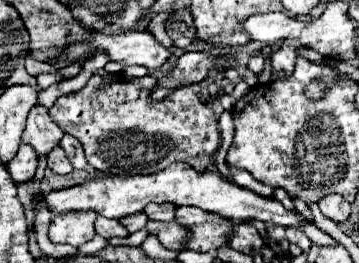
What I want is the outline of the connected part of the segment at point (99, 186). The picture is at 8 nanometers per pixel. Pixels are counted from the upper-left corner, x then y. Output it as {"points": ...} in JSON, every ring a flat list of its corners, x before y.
{"points":[[183,162,171,164,169,168,157,174,149,174,149,176,145,174,143,176,107,176,99,180,89,180,89,182,71,186,71,188,53,190,45,196,45,204,51,212,63,214,63,212,73,212,73,210,93,210,97,214,103,214,105,218,123,218,123,216,141,212,149,202,157,202,157,204,171,202,175,206,197,206,205,212,231,218,233,222,257,218,265,224,273,222,285,228,301,228,299,224,301,216,285,210,279,200,263,198,247,188,231,184,217,172,199,174,189,164,183,164]]}

